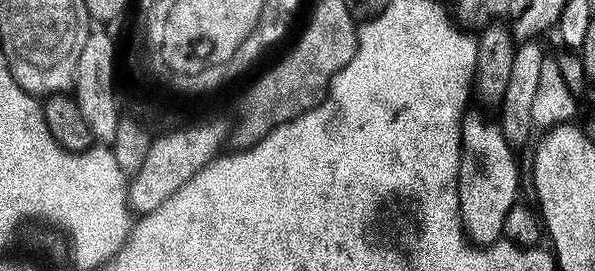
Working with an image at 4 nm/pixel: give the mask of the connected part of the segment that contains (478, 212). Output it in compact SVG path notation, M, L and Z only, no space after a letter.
M464 115L461 130L461 158L459 159L459 177L457 178L457 194L459 195L459 218L463 224L463 231L470 243L475 246L496 244L501 239L502 226L505 216L511 207L517 204L515 195L519 192L519 168L511 157L513 148L507 144L502 136L498 123L482 120L479 116Z

